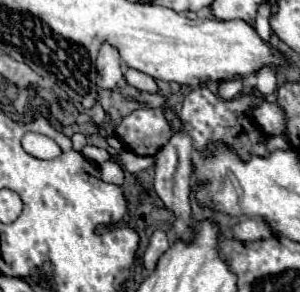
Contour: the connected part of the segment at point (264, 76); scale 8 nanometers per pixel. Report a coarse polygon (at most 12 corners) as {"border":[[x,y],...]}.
{"border":[[262,67],[257,74],[256,87],[262,95],[277,87],[272,67]]}

